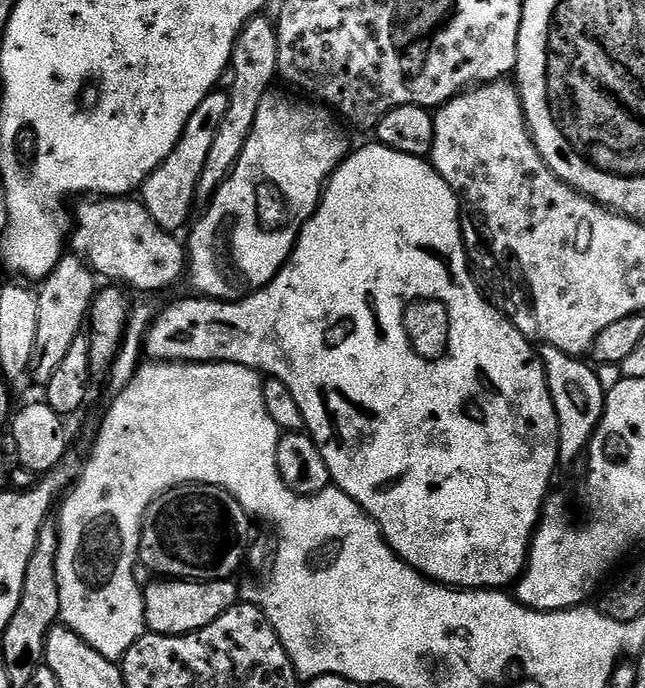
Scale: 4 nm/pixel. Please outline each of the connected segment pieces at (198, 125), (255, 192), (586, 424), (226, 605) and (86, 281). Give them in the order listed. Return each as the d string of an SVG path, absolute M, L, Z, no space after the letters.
M217 90L210 93L198 106L198 110L190 114L190 122L186 122L186 130L182 130L182 138L178 146L174 146L170 158L158 165L144 181L142 203L146 206L150 218L158 222L163 232L179 233L179 228L184 223L189 223L188 215L196 204L196 183L206 166L206 154L210 154L210 146L222 126L222 118L226 118L227 109L227 91Z
M269 90L262 98L262 106L258 110L258 118L254 118L254 130L242 150L238 162L233 166L232 173L225 180L223 186L212 195L211 202L203 209L204 217L196 225L194 225L195 223L191 225L191 228L193 227L192 237L186 240L186 280L187 283L192 283L192 288L196 291L193 293L199 294L201 297L210 300L235 302L245 296L251 296L259 288L265 288L280 273L281 268L288 263L292 248L296 245L300 232L304 229L304 223L314 215L316 207L320 205L320 198L324 195L329 176L339 168L340 163L344 161L344 157L349 155L348 140L344 137L343 130L339 128L341 125L337 123L333 113L327 107L317 106L304 98L291 100L290 97L283 96L282 93L276 91Z
M546 343L539 345L538 355L546 374L550 398L554 402L554 414L558 414L559 463L572 464L579 456L581 459L592 444L604 417L606 393L602 390L596 368L587 359L571 356Z
M160 578L143 589L144 594L144 622L153 632L161 632L164 636L183 636L186 632L197 632L200 628L206 627L214 622L223 612L229 612L238 603L238 588L232 580L209 580L197 582L194 580L174 580Z
M75 254L64 255L52 273L44 277L38 288L38 338L34 341L34 354L30 354L28 371L33 385L43 386L50 382L50 374L58 370L58 365L62 363L62 358L66 358L70 346L74 346L74 338L82 334L97 291L96 273Z

